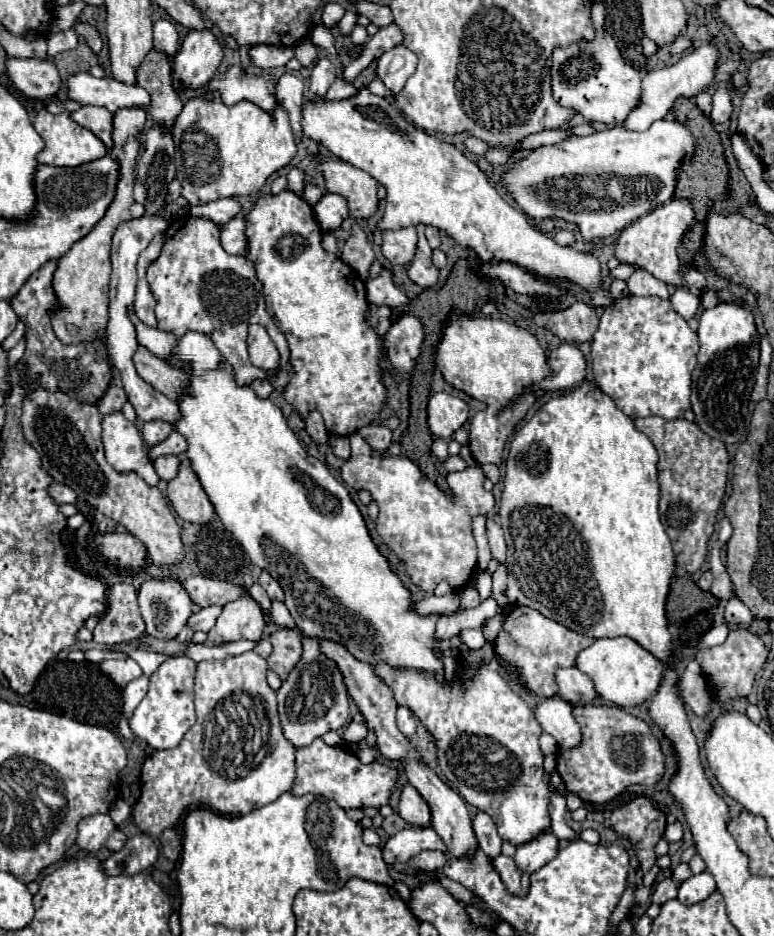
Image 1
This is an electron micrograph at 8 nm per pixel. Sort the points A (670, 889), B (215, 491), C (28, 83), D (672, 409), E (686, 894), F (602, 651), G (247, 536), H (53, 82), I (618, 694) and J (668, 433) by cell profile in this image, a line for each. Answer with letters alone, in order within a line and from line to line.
A
B G
C H
D
E
F I
J

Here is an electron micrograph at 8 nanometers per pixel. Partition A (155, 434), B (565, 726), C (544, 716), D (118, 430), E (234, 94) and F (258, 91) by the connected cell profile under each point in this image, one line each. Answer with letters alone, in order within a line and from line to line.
A
B C
D
E F

